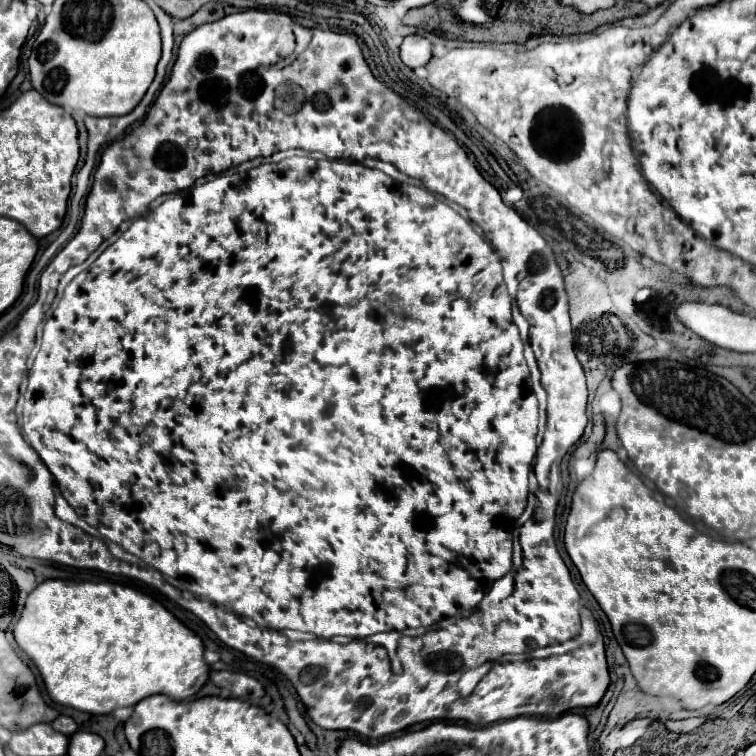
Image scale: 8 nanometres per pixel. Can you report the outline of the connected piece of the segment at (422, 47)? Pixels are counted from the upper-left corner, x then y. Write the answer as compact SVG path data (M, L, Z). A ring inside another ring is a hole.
M418 34L406 36L400 46L400 58L408 68L426 66L428 60L432 58L432 44Z

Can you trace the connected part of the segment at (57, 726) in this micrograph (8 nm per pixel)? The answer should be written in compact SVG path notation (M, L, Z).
M58 716L54 722L52 722L52 728L66 734L66 736L72 736L76 732L76 722L70 718L70 716Z

